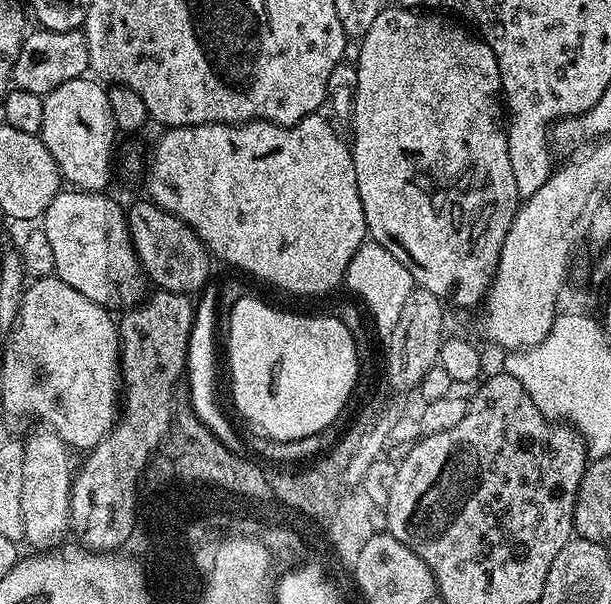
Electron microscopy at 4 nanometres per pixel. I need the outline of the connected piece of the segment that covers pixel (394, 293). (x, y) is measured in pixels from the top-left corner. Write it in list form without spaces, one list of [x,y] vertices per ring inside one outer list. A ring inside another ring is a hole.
[[[370,238],[363,241],[357,254],[353,254],[347,267],[345,284],[359,295],[358,303],[365,309],[370,323],[371,320],[375,323],[376,330],[383,335],[383,338],[390,337],[393,329],[399,327],[401,310],[411,291],[417,287],[415,279],[411,277],[405,265],[397,262],[397,258],[393,258],[393,254],[385,250],[385,246]]]

